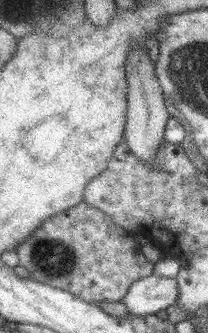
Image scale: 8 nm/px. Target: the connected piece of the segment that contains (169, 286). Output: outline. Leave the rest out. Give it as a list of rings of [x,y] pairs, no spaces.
[[[150,274],[134,281],[122,303],[129,314],[145,316],[156,314],[167,307],[177,305],[178,284],[176,280],[160,274]]]

